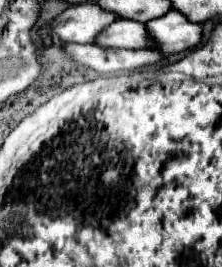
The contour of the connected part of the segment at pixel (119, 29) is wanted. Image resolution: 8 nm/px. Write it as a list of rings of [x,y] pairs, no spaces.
[[[117,18],[97,34],[95,44],[101,48],[149,48],[151,40],[145,34],[145,24]]]

